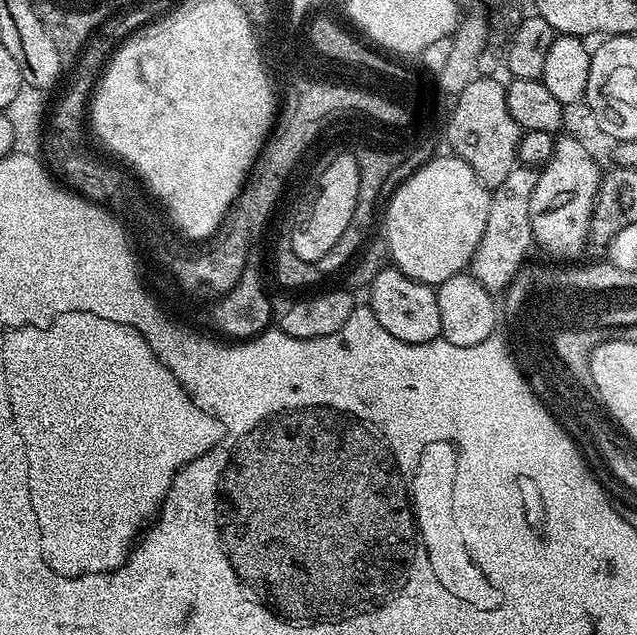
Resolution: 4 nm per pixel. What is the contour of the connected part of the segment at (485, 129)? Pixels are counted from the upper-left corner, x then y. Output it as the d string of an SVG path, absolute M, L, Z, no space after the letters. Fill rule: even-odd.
M477 76L466 89L455 96L460 100L460 109L452 111L451 118L446 122L448 142L452 145L451 153L466 164L470 164L470 168L474 168L482 185L495 188L498 184L502 184L502 180L506 180L506 176L510 176L510 172L518 164L517 150L522 135L520 126L514 120L514 116L510 114L510 108L506 102L505 83L495 77Z

